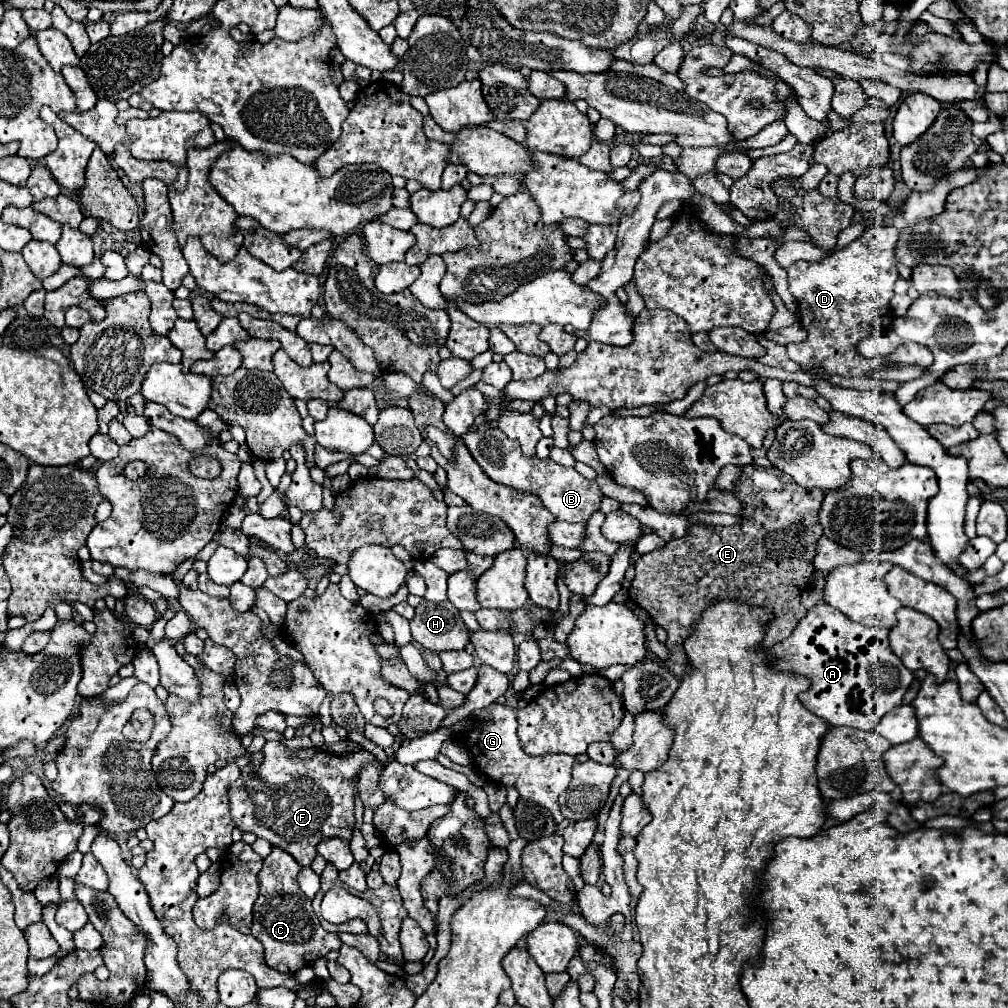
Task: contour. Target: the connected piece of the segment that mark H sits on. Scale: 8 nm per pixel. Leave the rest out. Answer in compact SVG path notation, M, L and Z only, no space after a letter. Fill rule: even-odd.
M423 600L411 620L411 634L417 644L435 652L463 650L469 642L469 632L449 600L441 604Z

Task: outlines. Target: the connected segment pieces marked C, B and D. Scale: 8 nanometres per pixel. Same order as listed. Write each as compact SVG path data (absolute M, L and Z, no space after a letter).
M273 848L271 854L263 860L263 868L259 870L259 896L253 908L251 934L263 944L265 964L283 974L295 974L301 968L313 964L313 960L341 948L337 934L325 932L321 928L311 908L311 900L299 890L295 880L299 870L301 866L295 864L293 856L281 848Z
M489 428L487 432L479 434L475 430L469 430L461 438L469 450L469 454L475 458L475 462L481 466L481 470L491 476L493 482L515 488L519 492L531 492L541 498L543 506L555 516L555 520L565 522L587 522L593 512L599 510L603 492L599 490L595 480L583 478L575 468L565 468L555 464L551 458L541 460L537 456L527 456L521 452L519 444L509 440L501 430Z
M871 226L857 240L821 262L799 260L787 268L789 290L799 302L801 322L809 332L805 342L789 344L787 354L803 370L813 372L821 366L825 374L867 376L877 366L879 360L861 358L855 352L855 344L881 330L881 326L891 326L889 300L895 294L893 286L899 278L893 252L897 238L899 230L893 226Z

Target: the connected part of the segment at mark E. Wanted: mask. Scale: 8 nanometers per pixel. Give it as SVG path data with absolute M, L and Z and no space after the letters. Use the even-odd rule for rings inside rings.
M755 464L741 468L741 476L735 482L731 492L743 504L743 510L739 512L743 522L735 526L693 524L689 526L687 536L673 538L665 544L665 548L643 554L635 562L635 578L629 588L629 598L635 604L639 604L643 610L647 610L647 614L657 626L663 626L667 630L665 646L669 650L669 658L665 664L675 676L683 676L687 670L685 666L687 656L683 650L683 642L691 632L691 624L699 620L701 612L709 608L715 600L743 600L753 606L771 608L777 616L765 630L765 642L763 642L765 650L785 640L795 630L799 620L807 614L807 610L801 604L801 594L803 594L803 588L811 584L811 578L815 572L813 558L817 556L817 540L823 536L823 528L819 524L823 492L817 488L805 490L797 486L789 474L773 466L757 468Z

